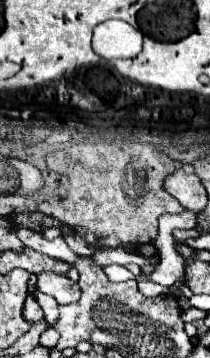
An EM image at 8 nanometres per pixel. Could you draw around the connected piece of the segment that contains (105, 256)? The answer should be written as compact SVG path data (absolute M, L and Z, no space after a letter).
M122 247L97 249L93 254L93 260L100 266L107 266L107 264L113 263L135 263L135 265L149 264L157 267L161 263L161 257L159 255L143 257L143 255L127 253Z

